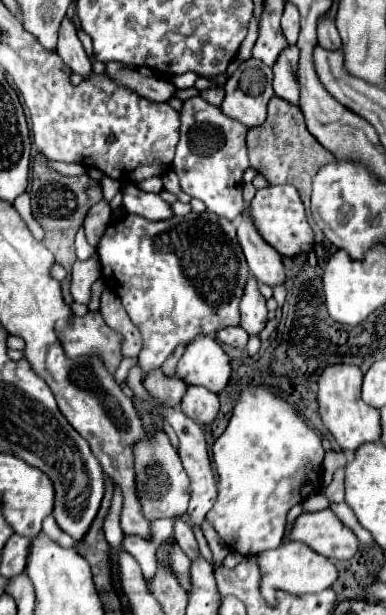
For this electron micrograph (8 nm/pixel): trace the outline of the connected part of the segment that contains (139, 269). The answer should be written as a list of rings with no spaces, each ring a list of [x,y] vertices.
[[[190,212],[162,222],[150,222],[138,214],[124,214],[108,224],[96,252],[102,262],[106,286],[120,296],[130,320],[142,334],[144,344],[138,360],[144,372],[160,368],[178,344],[190,344],[198,334],[214,336],[222,328],[240,324],[238,302],[248,278],[248,264],[236,238],[236,226],[230,220],[212,212]]]

